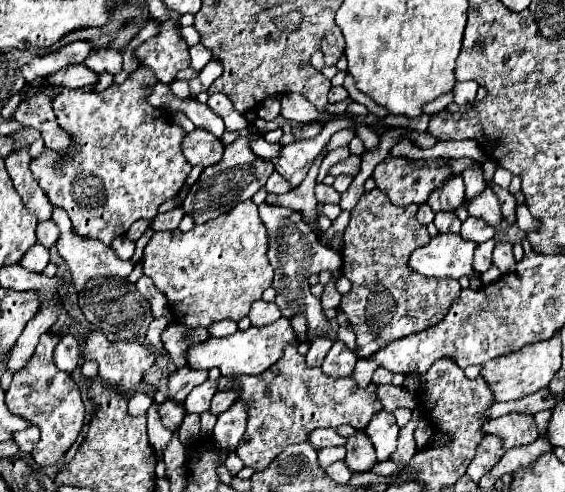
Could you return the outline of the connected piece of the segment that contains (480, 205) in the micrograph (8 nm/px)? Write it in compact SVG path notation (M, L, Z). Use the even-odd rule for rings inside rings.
M489 186L481 192L481 196L475 196L475 200L465 198L463 204L467 206L469 216L483 218L487 224L491 224L495 230L499 230L499 226L503 222L501 204L499 204L499 198L495 196L495 192Z

